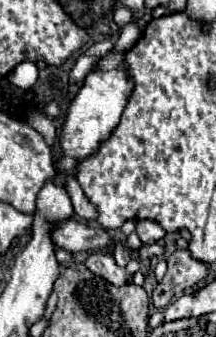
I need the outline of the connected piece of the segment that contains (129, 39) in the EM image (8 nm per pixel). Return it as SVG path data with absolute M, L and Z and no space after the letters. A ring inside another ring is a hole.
M137 22L127 24L127 26L123 28L123 32L121 32L121 38L119 38L119 40L117 40L117 44L115 44L115 50L119 50L119 54L127 52L127 50L137 42L139 34L141 34L141 30L139 30Z

